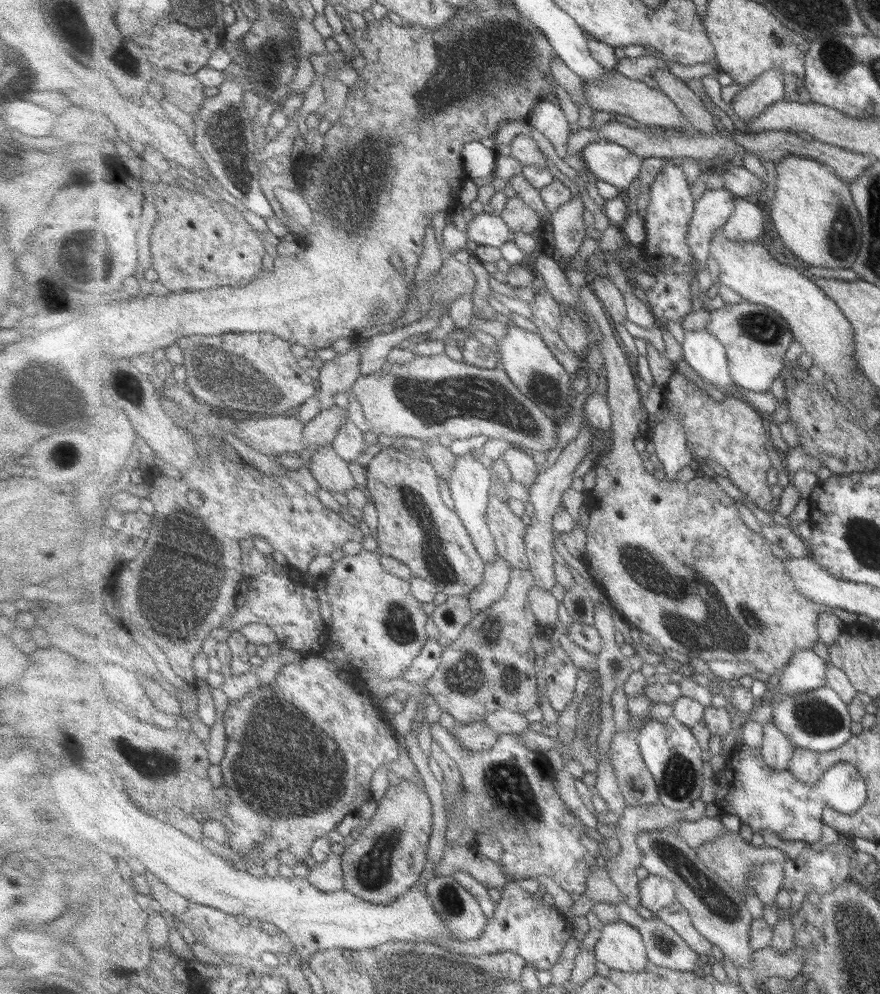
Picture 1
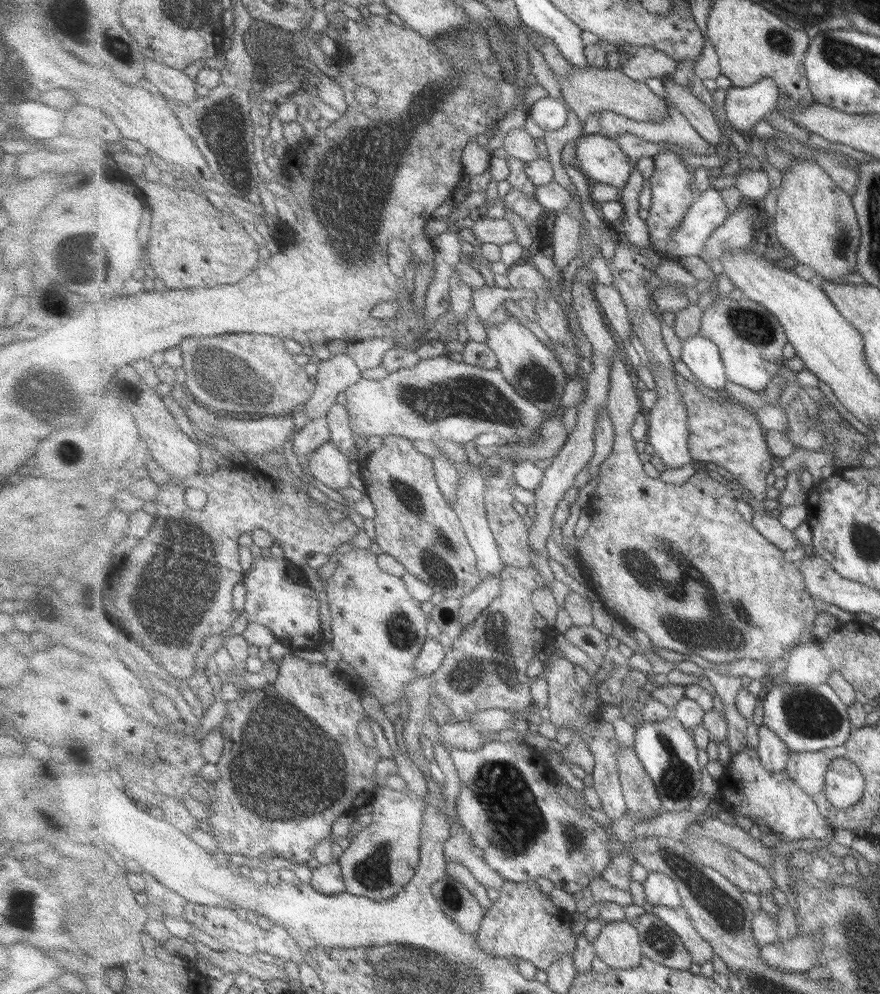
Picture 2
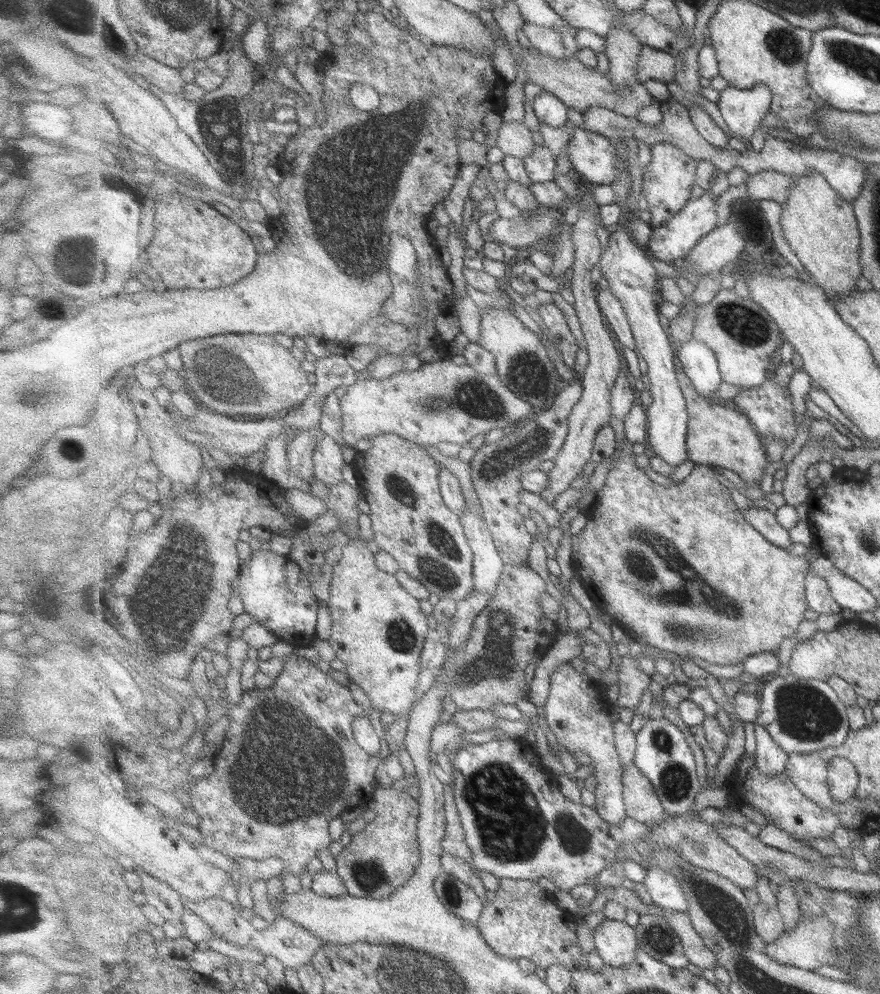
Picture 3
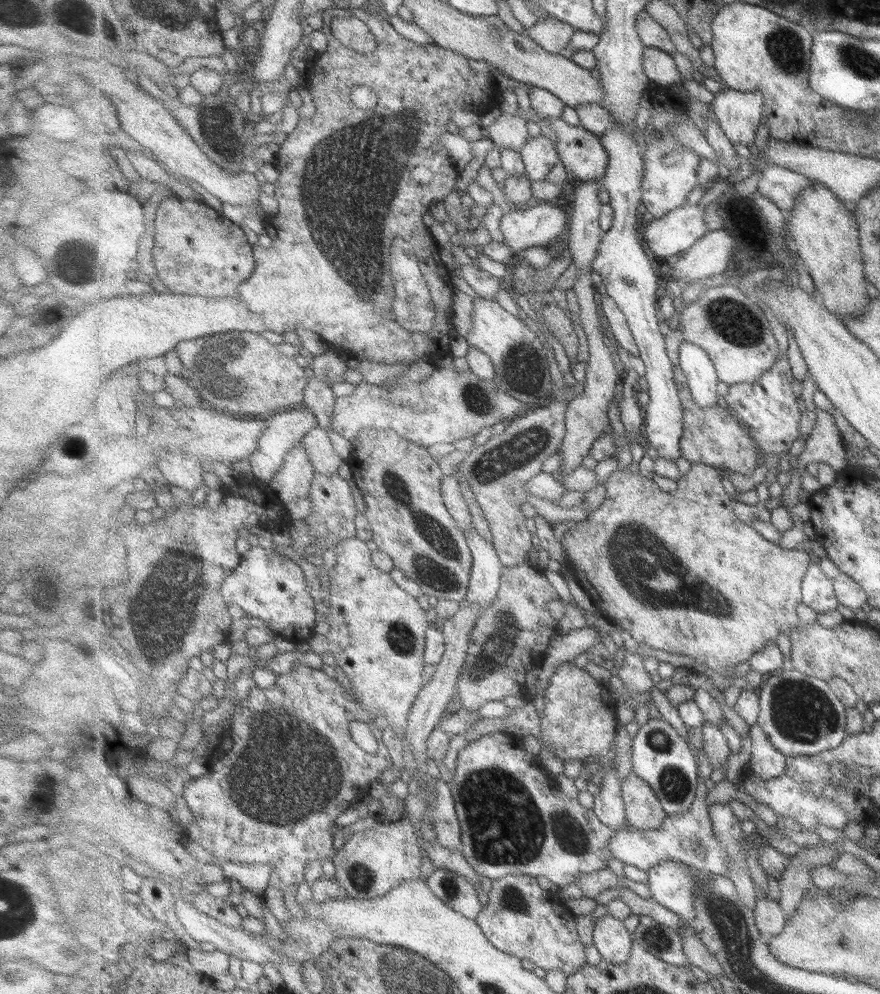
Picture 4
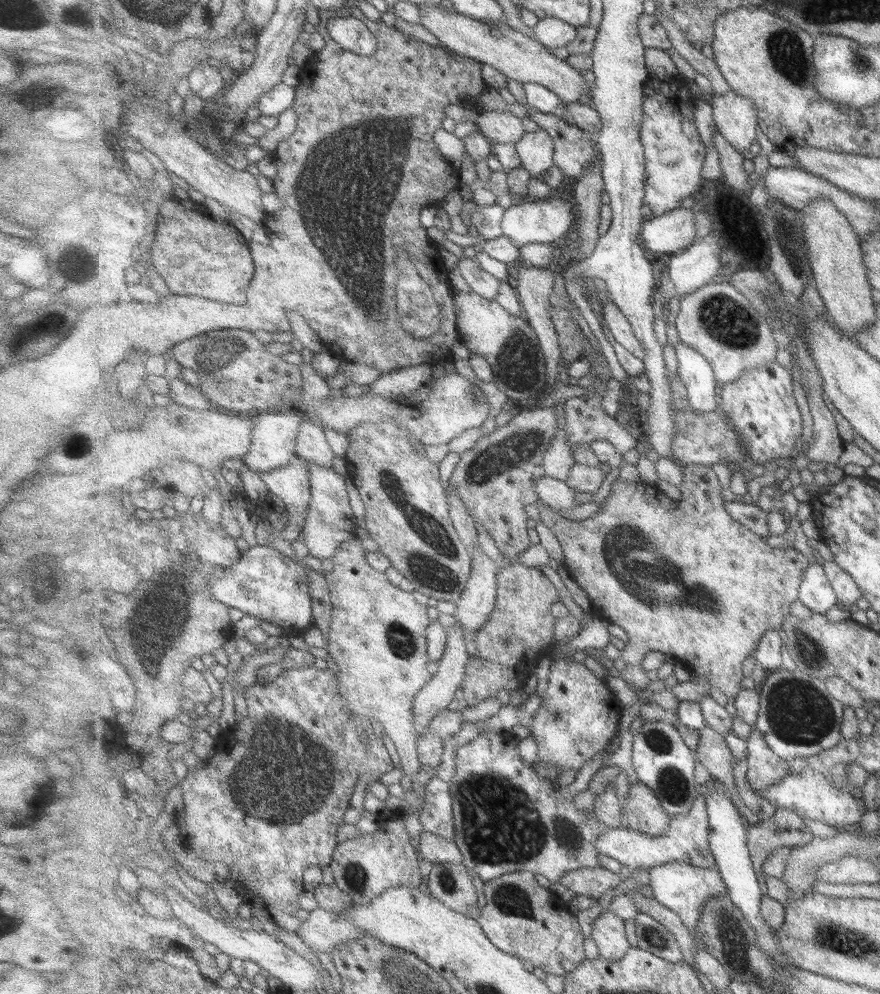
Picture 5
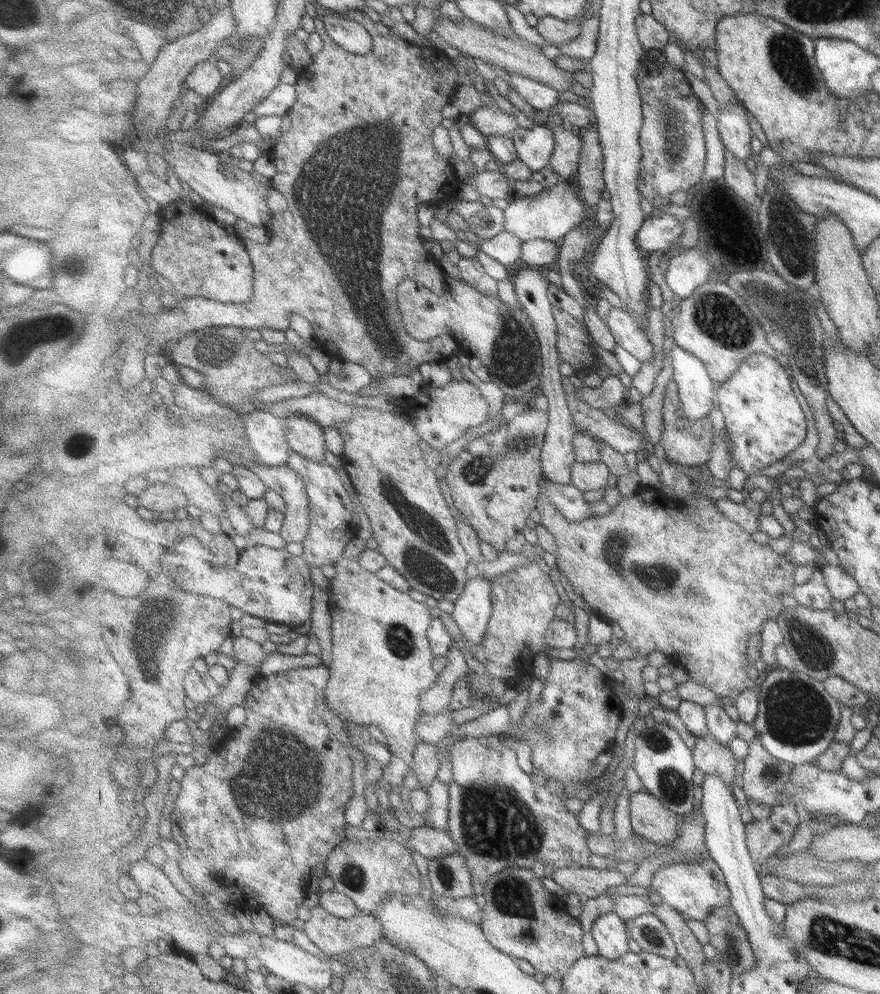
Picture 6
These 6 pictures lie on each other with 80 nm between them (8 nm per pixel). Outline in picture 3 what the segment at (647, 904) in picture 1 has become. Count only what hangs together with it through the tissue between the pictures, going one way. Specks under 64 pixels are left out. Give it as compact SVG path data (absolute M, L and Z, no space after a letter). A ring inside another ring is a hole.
M653 866L647 869L644 886L651 895L652 903L667 912L689 912L686 889L673 872Z

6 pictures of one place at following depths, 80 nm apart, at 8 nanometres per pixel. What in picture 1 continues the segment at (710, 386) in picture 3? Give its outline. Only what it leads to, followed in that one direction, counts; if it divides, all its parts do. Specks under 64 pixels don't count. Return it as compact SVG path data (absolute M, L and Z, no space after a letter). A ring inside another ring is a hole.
M707 330L686 333L682 351L684 361L701 380L726 393L734 387L727 350Z

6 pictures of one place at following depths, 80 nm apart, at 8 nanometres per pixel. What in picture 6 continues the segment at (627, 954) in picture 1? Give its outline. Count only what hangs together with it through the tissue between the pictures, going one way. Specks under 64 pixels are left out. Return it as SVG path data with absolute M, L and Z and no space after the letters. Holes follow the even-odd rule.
M614 912L599 917L592 933L600 955L607 960L617 960L630 951L631 936L626 921Z

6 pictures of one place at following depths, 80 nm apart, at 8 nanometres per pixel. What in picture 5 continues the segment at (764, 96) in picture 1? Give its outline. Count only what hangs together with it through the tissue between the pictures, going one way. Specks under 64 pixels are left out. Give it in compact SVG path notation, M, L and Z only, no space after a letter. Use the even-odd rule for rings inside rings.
M732 91L727 96L714 97L712 105L716 128L739 152L749 150L760 126L758 106Z

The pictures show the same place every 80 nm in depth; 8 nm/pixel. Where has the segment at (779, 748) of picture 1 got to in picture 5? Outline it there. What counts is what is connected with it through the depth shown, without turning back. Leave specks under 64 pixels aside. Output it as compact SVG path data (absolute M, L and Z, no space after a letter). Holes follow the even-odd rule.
M757 728L747 742L747 782L758 795L775 784L781 784L791 774L790 765L767 744L765 735Z

